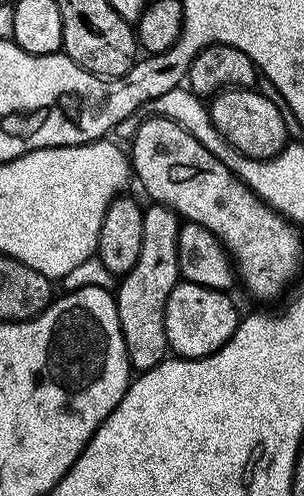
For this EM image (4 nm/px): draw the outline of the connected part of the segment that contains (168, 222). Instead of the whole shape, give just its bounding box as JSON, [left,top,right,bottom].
[114,203,182,373]

